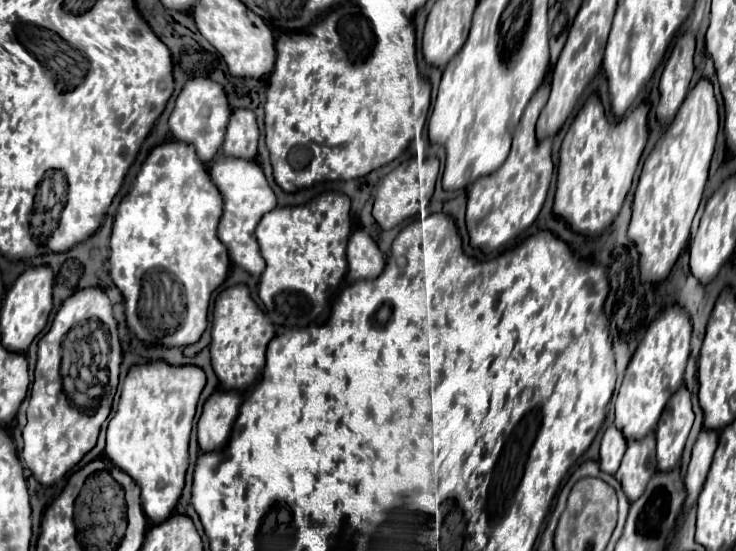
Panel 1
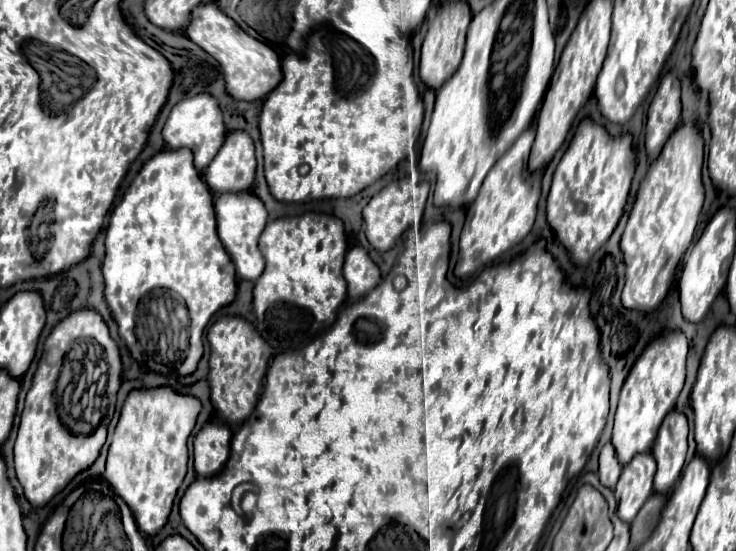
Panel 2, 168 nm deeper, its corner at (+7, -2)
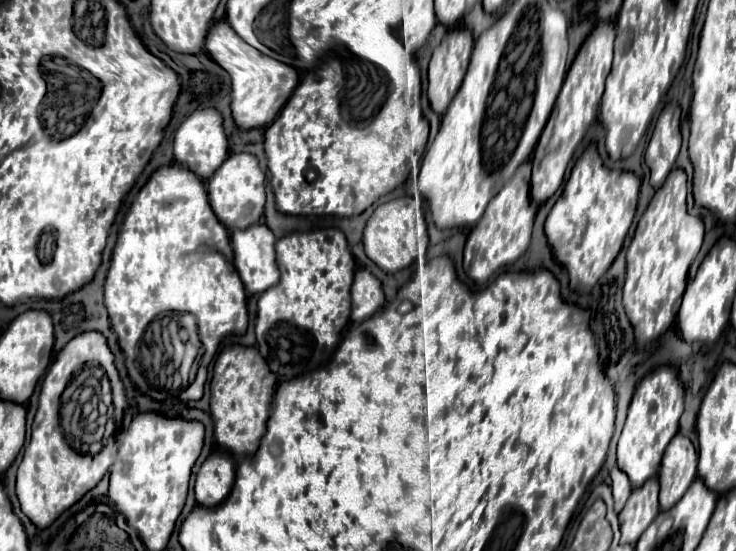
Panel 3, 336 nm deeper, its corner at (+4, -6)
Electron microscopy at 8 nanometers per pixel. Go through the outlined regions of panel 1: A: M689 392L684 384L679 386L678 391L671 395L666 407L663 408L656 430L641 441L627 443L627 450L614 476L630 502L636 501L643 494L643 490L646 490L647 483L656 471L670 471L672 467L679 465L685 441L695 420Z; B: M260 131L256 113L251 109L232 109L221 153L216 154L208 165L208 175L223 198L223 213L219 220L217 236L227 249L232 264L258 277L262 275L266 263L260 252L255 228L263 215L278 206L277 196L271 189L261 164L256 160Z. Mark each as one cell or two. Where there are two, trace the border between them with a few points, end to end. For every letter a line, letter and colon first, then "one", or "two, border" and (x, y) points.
A: two, border (654, 432), (655, 459), (658, 469)
B: two, border (220, 153), (236, 157), (253, 158), (255, 160)

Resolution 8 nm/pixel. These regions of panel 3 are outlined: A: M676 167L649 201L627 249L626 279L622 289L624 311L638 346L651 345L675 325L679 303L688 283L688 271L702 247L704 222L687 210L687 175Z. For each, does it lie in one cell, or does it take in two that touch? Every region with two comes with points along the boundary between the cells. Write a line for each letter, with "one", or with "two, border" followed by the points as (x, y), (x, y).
A: one

